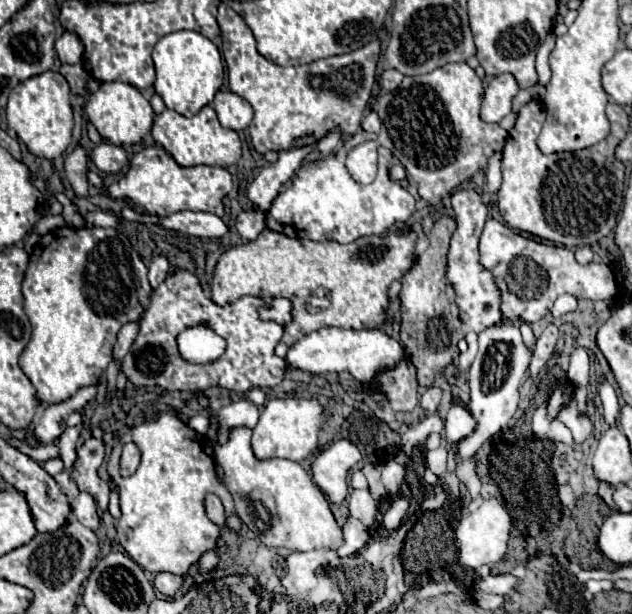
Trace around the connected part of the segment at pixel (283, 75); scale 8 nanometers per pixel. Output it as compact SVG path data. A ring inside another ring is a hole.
M219 6L217 22L223 36L223 58L227 64L229 90L245 98L255 110L249 134L253 148L259 154L269 150L289 150L297 146L297 140L305 136L319 140L335 128L343 130L345 134L357 132L375 82L375 66L379 58L377 40L349 54L283 68L257 52L249 26L229 6Z

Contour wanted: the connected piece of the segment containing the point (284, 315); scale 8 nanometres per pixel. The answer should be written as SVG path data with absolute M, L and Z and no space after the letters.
M275 296L269 300L269 306L261 306L259 308L259 318L261 320L271 320L271 322L277 322L281 326L287 326L291 320L293 320L293 304L289 298L283 298L283 296Z

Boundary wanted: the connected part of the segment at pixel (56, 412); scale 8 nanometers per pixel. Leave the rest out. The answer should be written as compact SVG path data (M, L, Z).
M83 386L77 390L77 394L73 394L71 398L59 402L59 404L47 404L43 408L43 412L39 414L37 426L33 436L39 442L55 442L67 428L65 420L71 412L81 410L87 402L91 402L97 396L97 386Z

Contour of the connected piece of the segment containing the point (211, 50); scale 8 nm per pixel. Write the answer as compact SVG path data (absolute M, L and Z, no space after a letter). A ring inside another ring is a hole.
M179 30L163 36L153 50L153 62L157 70L155 92L163 98L167 108L191 118L203 106L213 102L215 92L225 80L225 66L217 46L199 32Z

